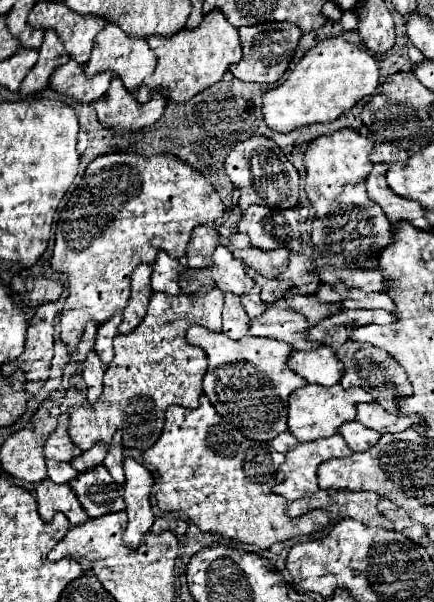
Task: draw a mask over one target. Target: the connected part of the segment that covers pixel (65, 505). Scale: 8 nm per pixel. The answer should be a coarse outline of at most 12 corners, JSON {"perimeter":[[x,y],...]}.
{"perimeter":[[43,480],[37,504],[43,522],[57,512],[71,526],[89,520],[69,484]]}

